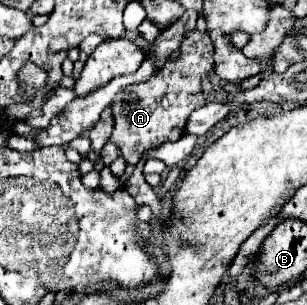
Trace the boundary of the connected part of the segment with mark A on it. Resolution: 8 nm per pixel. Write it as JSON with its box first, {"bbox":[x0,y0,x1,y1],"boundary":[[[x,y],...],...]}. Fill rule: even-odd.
{"bbox":[111,31,213,165],"boundary":[[[189,31],[181,43],[181,57],[175,63],[165,63],[149,81],[127,85],[113,99],[113,119],[115,127],[111,141],[119,147],[121,155],[129,165],[137,165],[145,151],[155,149],[167,141],[177,141],[187,127],[189,115],[207,103],[201,91],[201,79],[213,71],[213,41],[209,33]],[[165,97],[165,99],[163,99]]]}

